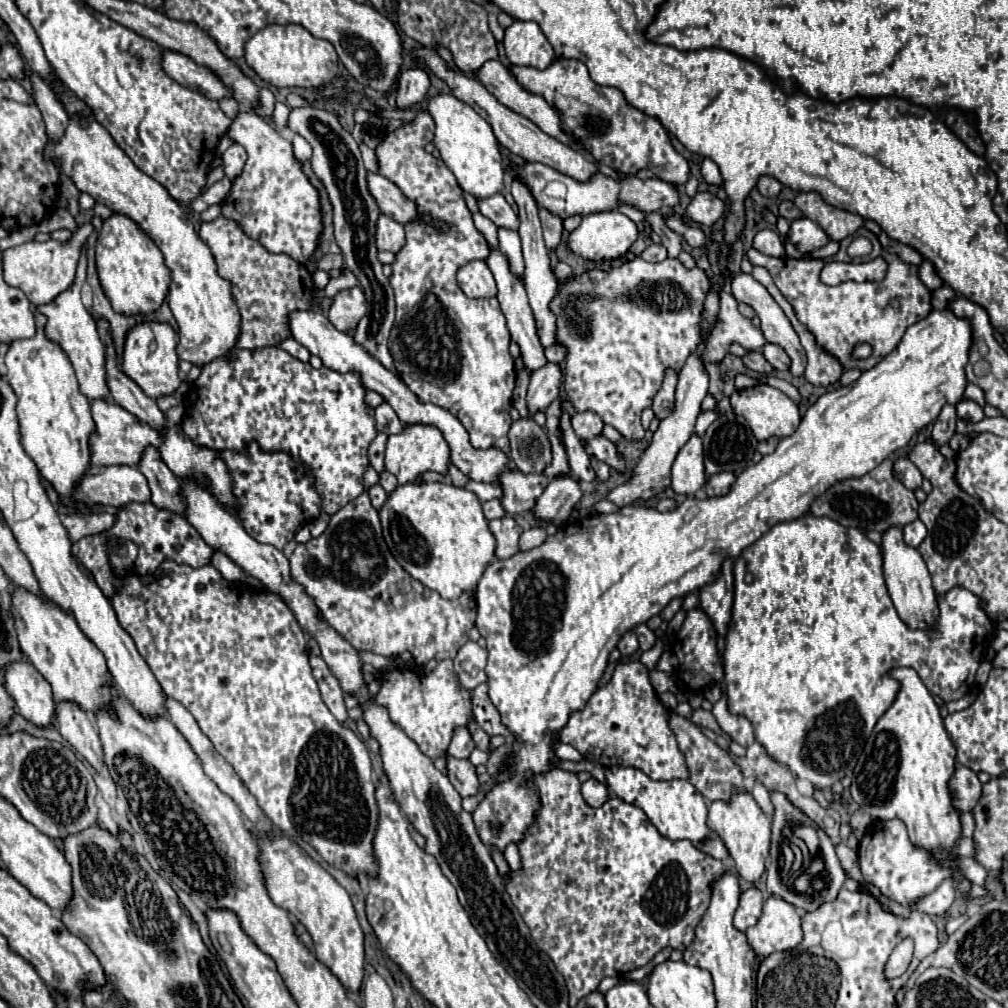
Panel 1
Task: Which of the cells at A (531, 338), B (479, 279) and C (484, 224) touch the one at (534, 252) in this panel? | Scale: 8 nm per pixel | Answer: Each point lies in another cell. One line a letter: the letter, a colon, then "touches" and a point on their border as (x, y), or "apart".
A: touches (533, 314)
B: apart
C: apart

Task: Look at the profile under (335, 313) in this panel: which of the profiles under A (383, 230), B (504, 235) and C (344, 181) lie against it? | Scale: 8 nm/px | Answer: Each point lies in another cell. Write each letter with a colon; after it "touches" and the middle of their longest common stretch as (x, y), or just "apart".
A: apart
B: apart
C: touches (366, 306)

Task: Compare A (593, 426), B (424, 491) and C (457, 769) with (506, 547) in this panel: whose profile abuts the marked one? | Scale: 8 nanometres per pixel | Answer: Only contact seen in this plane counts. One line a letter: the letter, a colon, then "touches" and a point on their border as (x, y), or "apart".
A: apart
B: touches (495, 538)
C: apart

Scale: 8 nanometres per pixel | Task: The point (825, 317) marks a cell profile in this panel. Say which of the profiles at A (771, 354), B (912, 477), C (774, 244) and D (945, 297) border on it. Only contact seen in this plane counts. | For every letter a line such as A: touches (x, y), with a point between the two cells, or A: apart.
A: apart
B: apart
C: touches (767, 255)
D: touches (931, 300)

